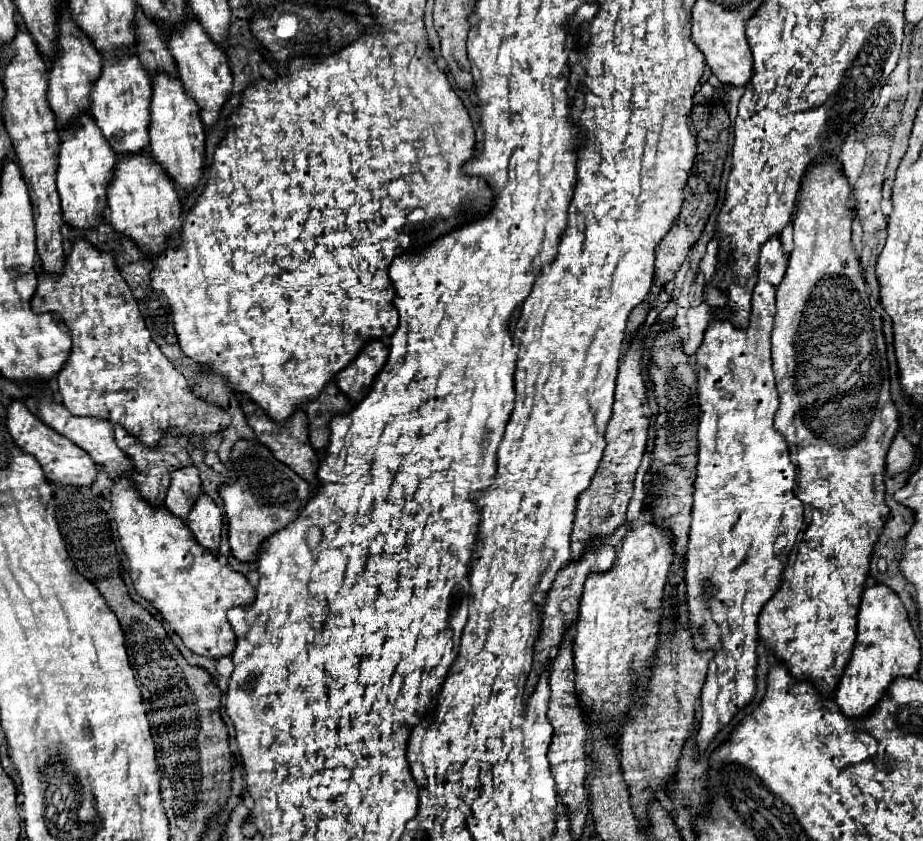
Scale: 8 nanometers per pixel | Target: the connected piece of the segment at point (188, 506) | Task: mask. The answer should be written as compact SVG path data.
M186 466L186 468L174 472L170 492L166 496L164 506L176 518L186 520L188 512L192 510L192 506L194 506L194 502L198 500L200 494L202 494L202 482L200 482L198 468L196 466Z

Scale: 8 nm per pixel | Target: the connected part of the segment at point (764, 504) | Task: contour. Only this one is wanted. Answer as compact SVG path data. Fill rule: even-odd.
M780 238L768 240L760 252L758 282L752 296L748 330L738 330L728 320L710 318L704 342L696 352L698 402L702 418L698 426L698 476L694 484L694 508L684 582L694 648L698 648L698 652L716 652L714 660L710 660L706 688L702 690L702 720L696 734L696 744L700 752L706 752L714 736L736 716L740 708L750 704L756 694L756 620L762 606L776 594L786 566L786 558L778 558L774 554L774 542L782 534L788 536L790 542L796 540L798 532L804 526L802 502L794 494L796 466L790 462L790 452L784 436L774 428L778 392L770 358L770 334L776 314L776 288L782 282L786 268L788 258L782 254Z

